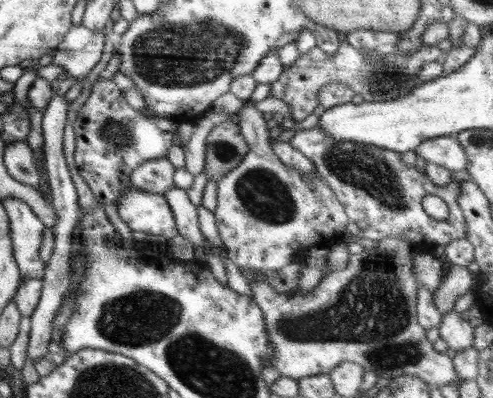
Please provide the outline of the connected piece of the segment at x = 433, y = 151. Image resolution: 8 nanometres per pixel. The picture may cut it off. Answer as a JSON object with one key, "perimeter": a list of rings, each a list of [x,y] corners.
{"perimeter":[[[455,135],[440,136],[433,139],[427,139],[414,151],[429,161],[451,171],[463,171],[467,169],[467,155],[461,143],[457,141]]]}

